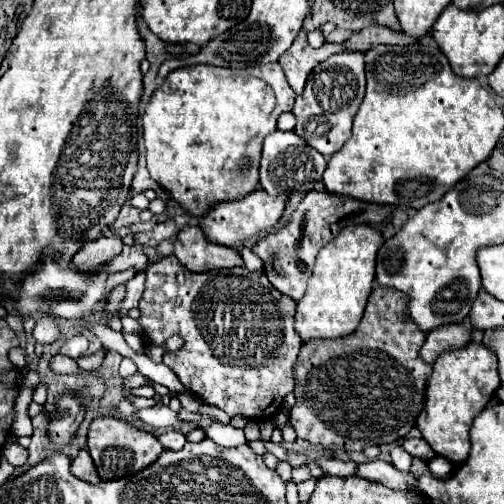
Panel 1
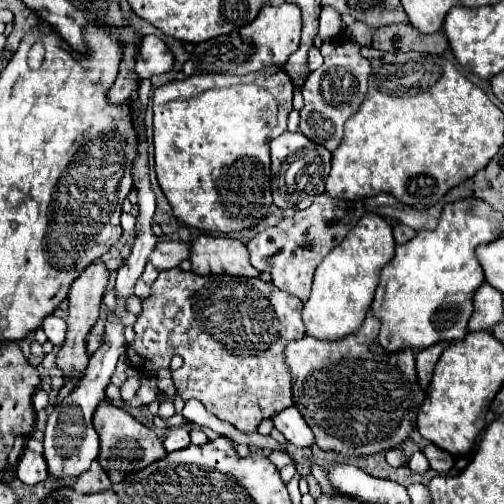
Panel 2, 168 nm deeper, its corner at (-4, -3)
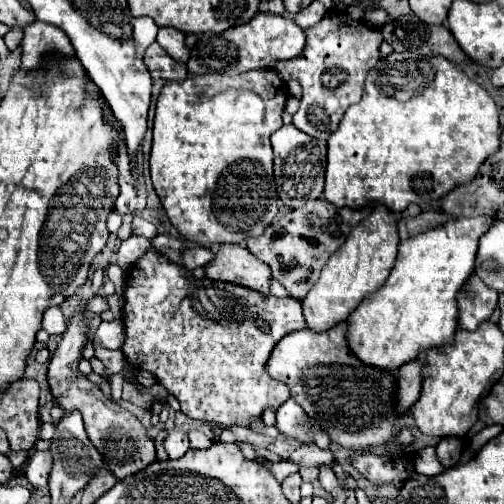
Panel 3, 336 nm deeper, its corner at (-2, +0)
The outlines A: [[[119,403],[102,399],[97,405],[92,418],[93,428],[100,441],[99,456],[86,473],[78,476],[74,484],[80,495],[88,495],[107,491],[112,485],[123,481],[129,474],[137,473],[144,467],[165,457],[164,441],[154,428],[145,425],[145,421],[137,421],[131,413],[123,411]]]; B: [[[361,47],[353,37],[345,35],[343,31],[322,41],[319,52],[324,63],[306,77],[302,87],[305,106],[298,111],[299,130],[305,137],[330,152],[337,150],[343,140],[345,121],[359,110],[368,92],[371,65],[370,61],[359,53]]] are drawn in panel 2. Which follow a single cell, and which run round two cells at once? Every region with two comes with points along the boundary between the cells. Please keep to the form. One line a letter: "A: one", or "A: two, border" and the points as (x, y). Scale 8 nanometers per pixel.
A: two, border (96, 461), (106, 472), (114, 483)
B: one

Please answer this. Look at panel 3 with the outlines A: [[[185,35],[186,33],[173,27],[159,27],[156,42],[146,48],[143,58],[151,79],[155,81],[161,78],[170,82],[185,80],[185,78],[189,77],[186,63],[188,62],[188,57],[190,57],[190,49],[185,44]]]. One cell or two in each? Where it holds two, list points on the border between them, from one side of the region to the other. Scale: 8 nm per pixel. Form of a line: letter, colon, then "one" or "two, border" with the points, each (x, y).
A: two, border (156, 42), (172, 57), (185, 63)

